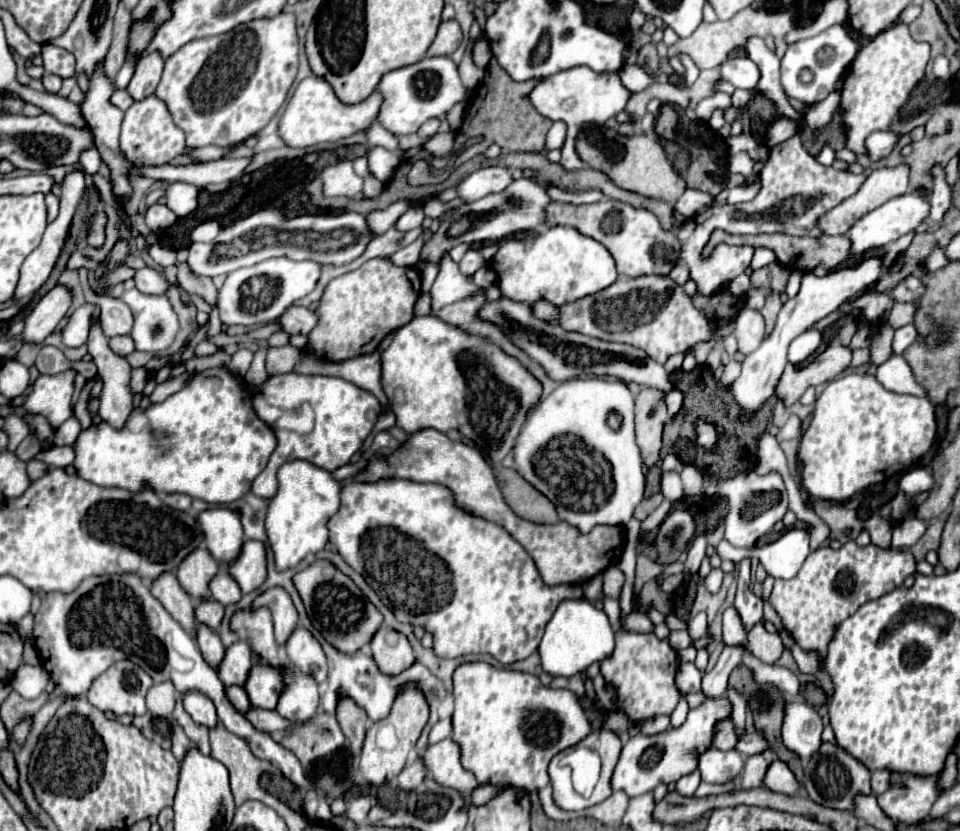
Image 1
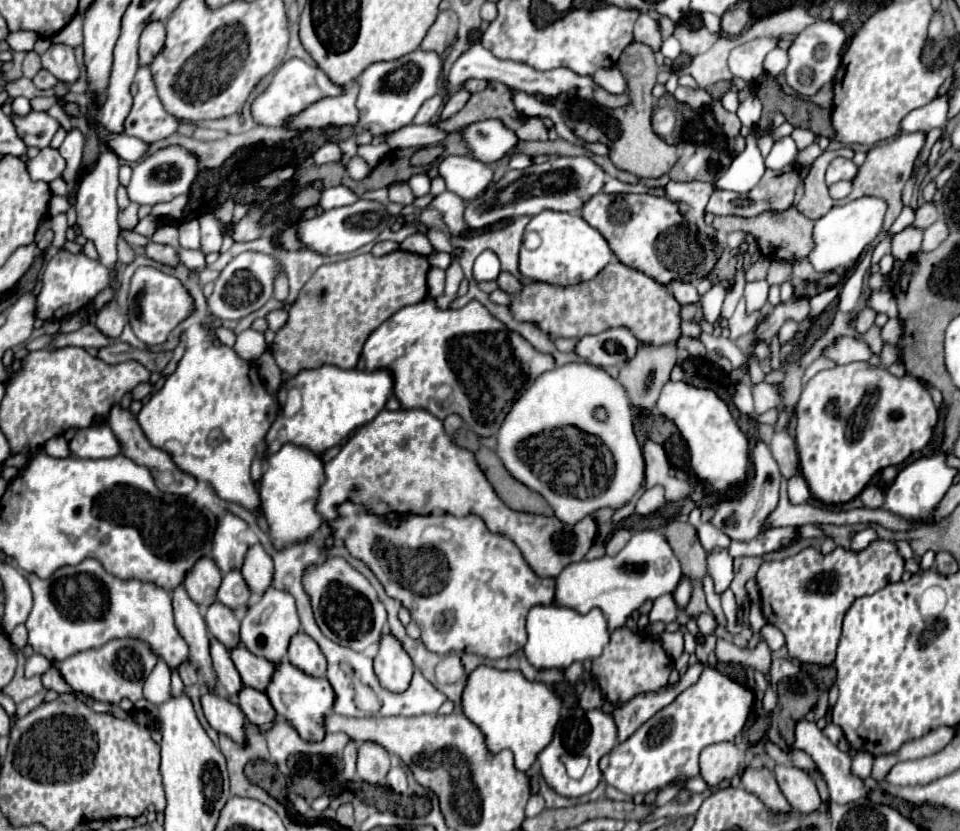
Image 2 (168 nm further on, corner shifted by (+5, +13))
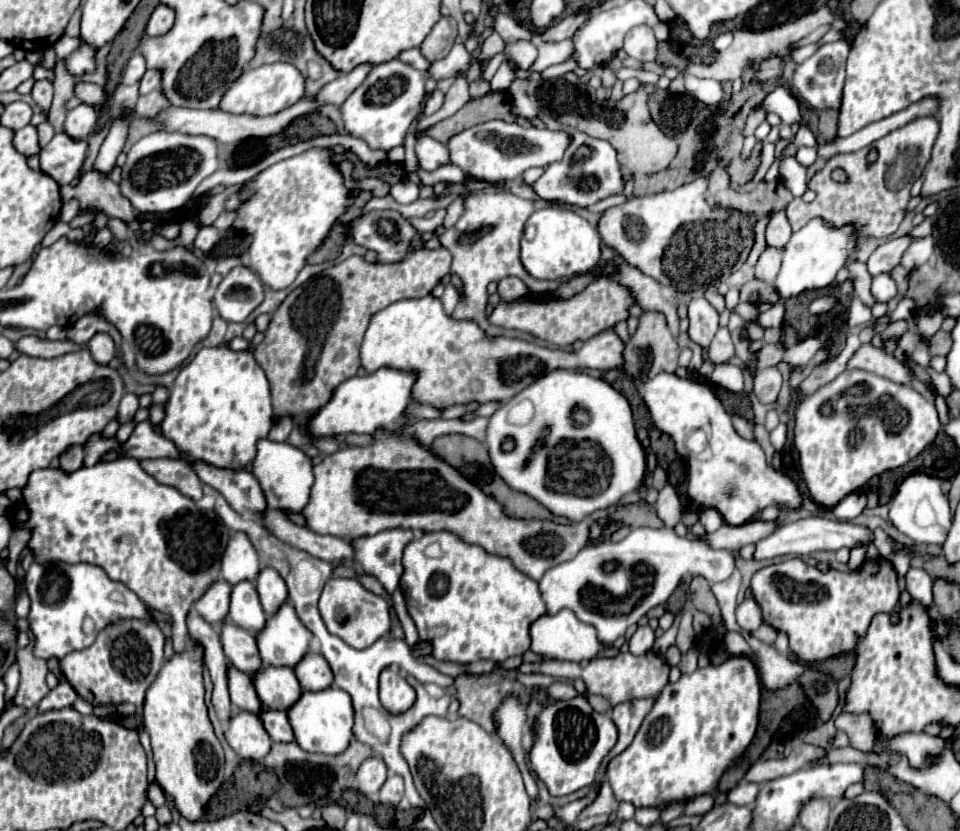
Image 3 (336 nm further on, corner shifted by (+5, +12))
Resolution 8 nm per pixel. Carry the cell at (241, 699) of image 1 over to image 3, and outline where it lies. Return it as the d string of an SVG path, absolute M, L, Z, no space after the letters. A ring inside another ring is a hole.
M263 707L259 719L273 741L281 741L281 743L293 741L293 731L289 729L289 719L285 717L285 711Z

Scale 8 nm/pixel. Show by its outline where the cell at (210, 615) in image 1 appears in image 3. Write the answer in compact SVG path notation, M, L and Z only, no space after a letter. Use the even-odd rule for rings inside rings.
M225 619L221 623L221 645L227 655L227 659L243 673L253 675L261 667L261 659L257 657L257 645L255 635L241 629L239 625Z

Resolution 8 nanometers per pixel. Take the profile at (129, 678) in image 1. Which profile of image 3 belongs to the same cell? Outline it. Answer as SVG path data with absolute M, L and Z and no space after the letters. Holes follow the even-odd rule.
M137 619L119 621L117 625L105 627L89 649L65 655L59 661L61 673L79 697L91 705L119 705L129 701L141 707L149 685L153 685L163 667L163 643L165 637L155 623L149 625Z

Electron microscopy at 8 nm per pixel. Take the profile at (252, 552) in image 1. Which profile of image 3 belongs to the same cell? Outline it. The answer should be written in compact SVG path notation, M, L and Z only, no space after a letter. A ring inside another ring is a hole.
M263 567L259 571L257 581L255 581L255 587L257 587L259 599L261 599L263 611L267 615L269 613L275 613L277 611L277 605L281 605L281 601L287 601L285 581L281 581L281 575L275 569L271 569L271 567Z

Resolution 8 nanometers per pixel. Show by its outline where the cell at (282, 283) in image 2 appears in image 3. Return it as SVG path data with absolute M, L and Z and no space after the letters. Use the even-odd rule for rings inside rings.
M317 147L271 165L259 173L249 187L255 189L253 199L241 203L237 195L231 195L225 201L225 209L237 211L233 227L245 229L245 233L253 237L249 267L257 271L267 287L279 291L295 281L305 265L305 257L321 245L333 221L353 203L353 197L347 197L349 189L343 187L343 177L331 163L331 153Z

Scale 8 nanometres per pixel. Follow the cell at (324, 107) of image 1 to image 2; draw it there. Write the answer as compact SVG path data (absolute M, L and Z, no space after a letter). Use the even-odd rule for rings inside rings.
M291 58L291 60L283 62L277 68L273 80L269 82L269 86L259 96L253 98L249 110L251 110L251 116L255 118L257 124L277 128L277 126L283 126L283 122L289 116L305 110L309 104L313 104L313 102L317 102L317 100L321 100L325 96L337 96L341 92L343 92L343 88L333 84L325 76L325 72L321 72L321 68L313 68L313 66L309 66L307 62L303 62L299 58Z

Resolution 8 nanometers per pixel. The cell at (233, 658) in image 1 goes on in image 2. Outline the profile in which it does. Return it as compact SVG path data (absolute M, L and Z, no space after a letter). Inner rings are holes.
M245 646L233 648L231 660L235 662L245 686L265 692L265 684L269 684L269 676L273 676L273 662L253 656Z

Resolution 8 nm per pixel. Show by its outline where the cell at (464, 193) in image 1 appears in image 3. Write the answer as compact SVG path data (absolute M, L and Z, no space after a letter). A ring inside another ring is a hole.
M431 137L417 139L415 153L417 153L421 169L425 169L425 171L435 171L437 167L451 163L447 147L443 143L439 143L439 141L433 141Z

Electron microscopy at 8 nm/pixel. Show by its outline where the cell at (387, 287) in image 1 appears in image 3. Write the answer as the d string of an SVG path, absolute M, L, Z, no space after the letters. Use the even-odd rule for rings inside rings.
M443 245L439 249L411 249L403 259L393 263L367 263L365 257L355 255L339 265L327 267L301 287L293 289L281 303L281 307L273 313L269 329L265 331L265 339L253 351L255 361L261 365L261 369L269 379L275 417L281 415L299 417L325 405L333 389L341 381L357 375L361 367L359 347L371 317L395 301L421 299L429 295L433 287L441 281L441 277L449 273L449 267L451 267L451 253Z

